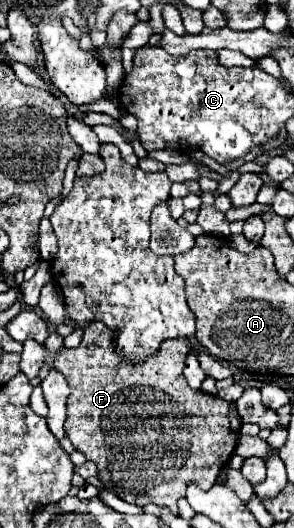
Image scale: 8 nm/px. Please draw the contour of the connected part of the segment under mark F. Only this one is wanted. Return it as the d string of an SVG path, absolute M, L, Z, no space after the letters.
M100 322L88 324L84 326L80 346L72 350L64 348L54 358L54 370L68 380L72 390L68 396L68 418L64 424L66 436L78 452L98 466L98 478L106 490L136 506L156 504L176 510L176 502L186 496L186 484L194 482L202 490L210 490L220 470L234 454L240 438L240 416L236 404L188 386L182 370L186 356L194 350L190 340L166 340L154 356L133 363L115 351L113 342L117 334Z

